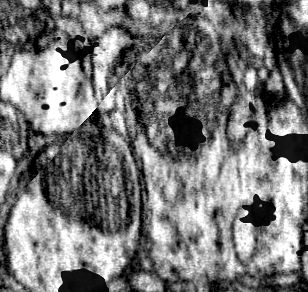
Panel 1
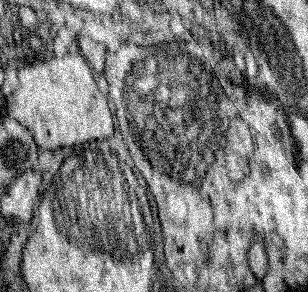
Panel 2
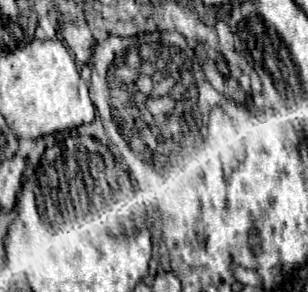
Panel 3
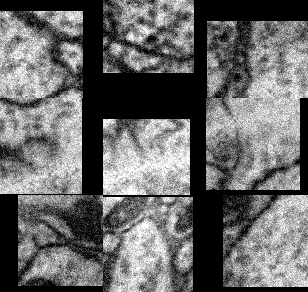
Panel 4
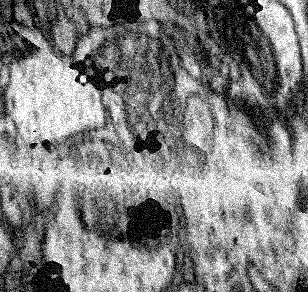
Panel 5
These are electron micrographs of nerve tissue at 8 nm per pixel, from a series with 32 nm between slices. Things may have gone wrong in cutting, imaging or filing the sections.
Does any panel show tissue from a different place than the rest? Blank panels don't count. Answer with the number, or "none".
4

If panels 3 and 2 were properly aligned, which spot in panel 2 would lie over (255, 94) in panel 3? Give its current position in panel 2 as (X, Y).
(251, 75)

